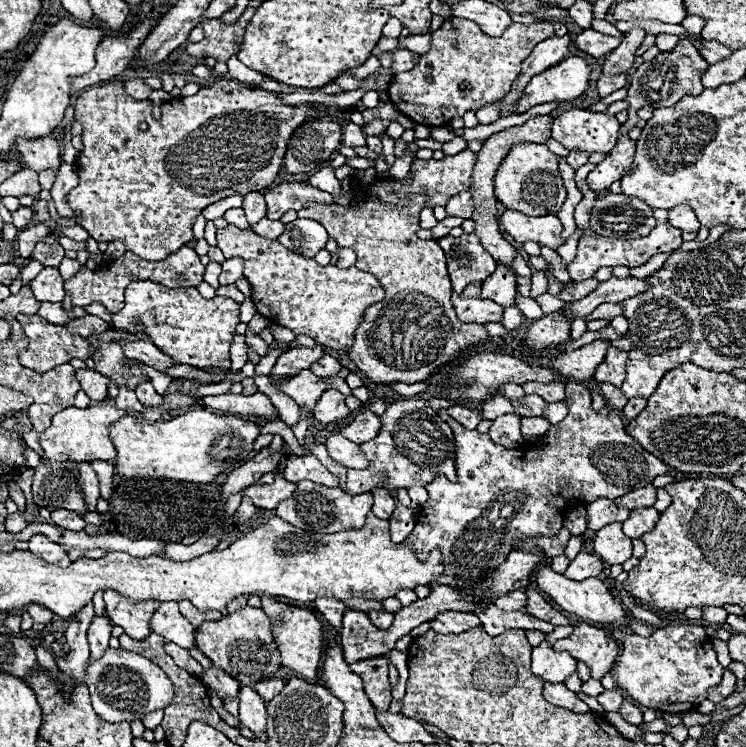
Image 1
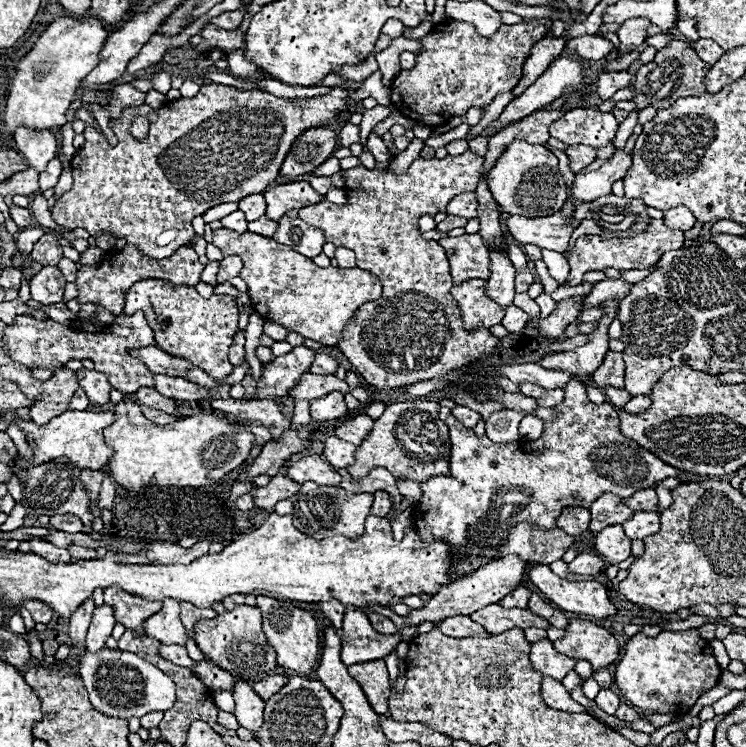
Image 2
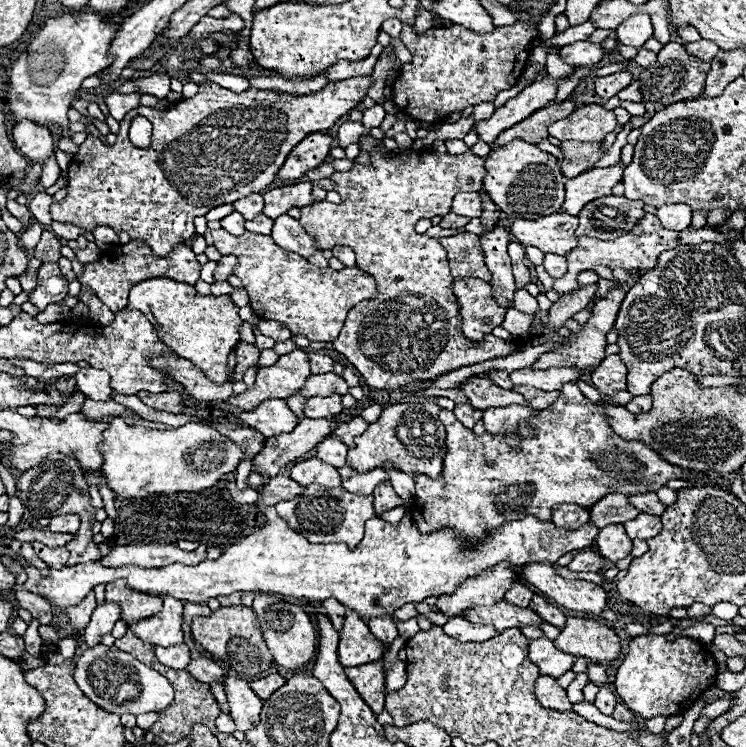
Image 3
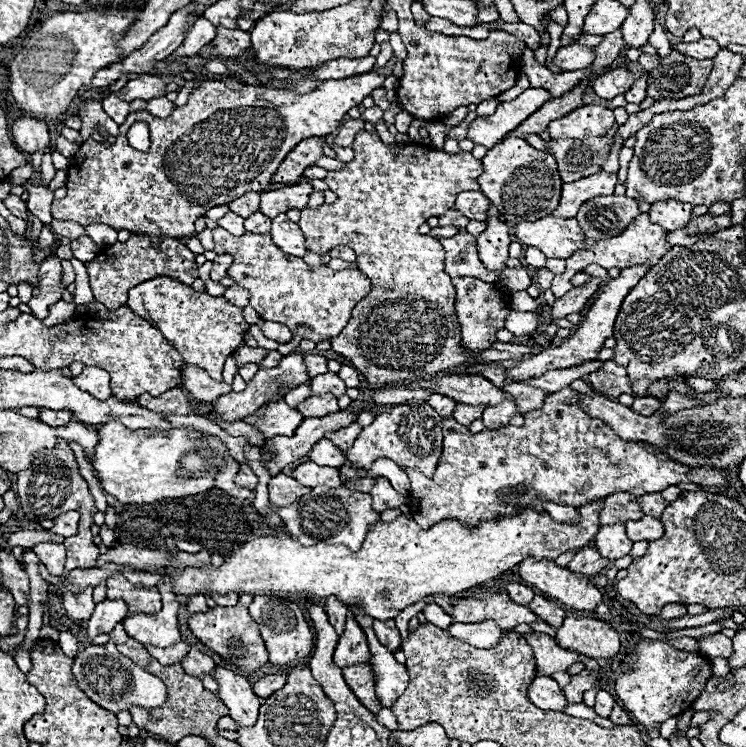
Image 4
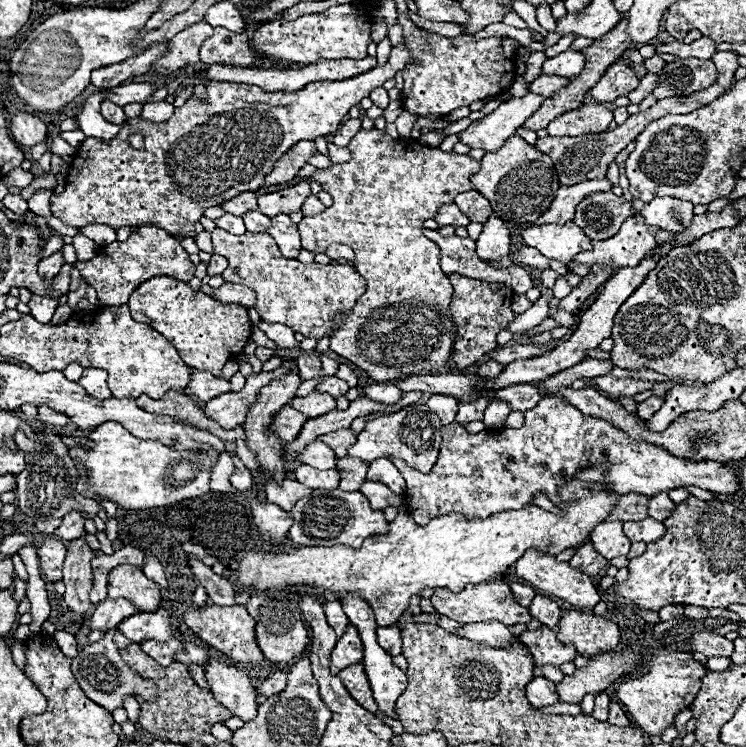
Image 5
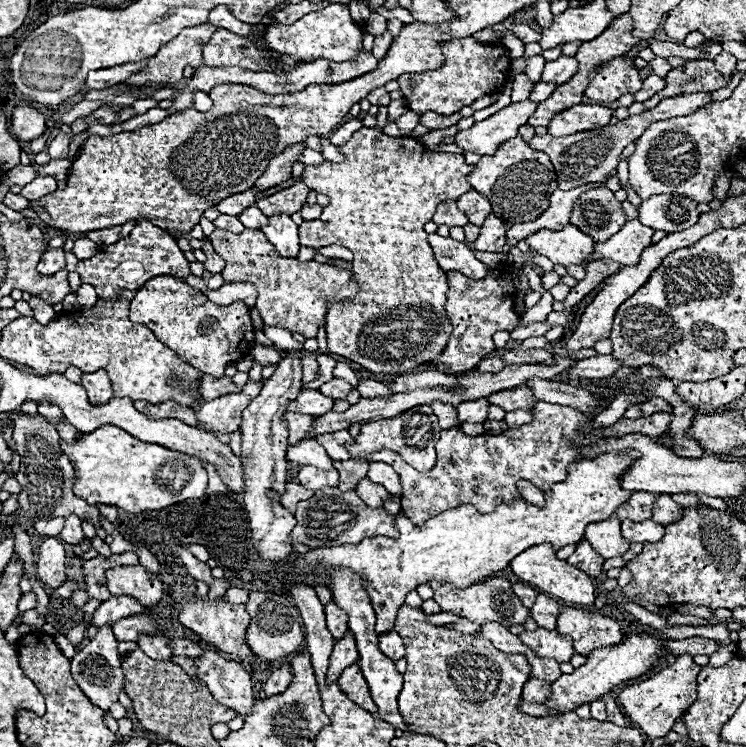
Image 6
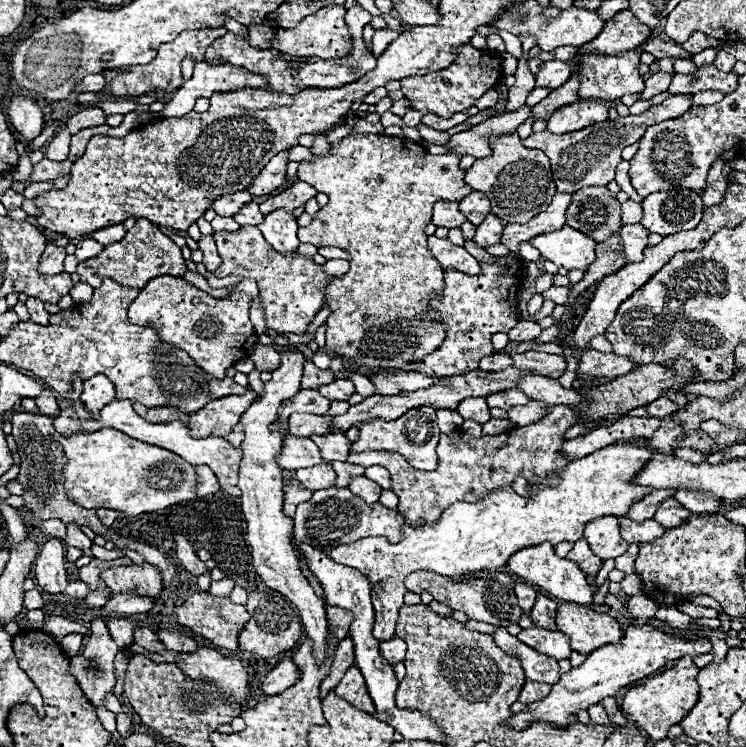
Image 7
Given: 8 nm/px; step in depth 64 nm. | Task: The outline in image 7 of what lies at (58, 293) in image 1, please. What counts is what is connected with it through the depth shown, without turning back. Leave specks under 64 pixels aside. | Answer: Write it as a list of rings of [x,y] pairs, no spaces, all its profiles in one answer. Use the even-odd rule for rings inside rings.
[[[49,241],[42,254],[38,270],[45,275],[55,275],[64,272],[64,260],[66,251],[63,247],[54,246],[53,241]],[[29,297],[25,304],[30,314],[30,320],[34,320],[36,324],[42,326],[47,326],[49,324],[50,314],[44,310],[44,302],[37,298]]]

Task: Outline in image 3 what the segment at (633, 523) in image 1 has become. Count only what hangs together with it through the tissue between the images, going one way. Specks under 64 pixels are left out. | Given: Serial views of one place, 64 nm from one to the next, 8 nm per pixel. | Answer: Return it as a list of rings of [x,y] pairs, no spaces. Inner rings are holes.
[[[640,512],[634,520],[624,522],[624,528],[632,540],[636,540],[636,538],[648,540],[652,536],[658,536],[658,532],[662,530],[662,522],[660,522],[660,516]]]

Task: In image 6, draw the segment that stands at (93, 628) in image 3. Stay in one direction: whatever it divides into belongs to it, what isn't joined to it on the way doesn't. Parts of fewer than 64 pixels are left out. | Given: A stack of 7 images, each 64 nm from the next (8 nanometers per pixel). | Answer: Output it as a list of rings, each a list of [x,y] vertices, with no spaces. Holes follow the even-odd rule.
[[[110,596],[108,600],[104,600],[98,610],[92,616],[92,624],[94,626],[112,626],[116,620],[134,616],[134,614],[142,614],[144,606],[138,604],[134,598],[130,596]]]

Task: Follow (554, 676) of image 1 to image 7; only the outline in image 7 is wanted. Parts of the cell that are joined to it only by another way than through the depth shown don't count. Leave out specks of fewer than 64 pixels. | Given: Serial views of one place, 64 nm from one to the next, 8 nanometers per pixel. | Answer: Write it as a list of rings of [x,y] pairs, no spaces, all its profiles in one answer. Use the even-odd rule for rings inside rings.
[[[534,626],[534,628],[522,630],[518,634],[518,640],[522,640],[526,646],[534,648],[536,652],[546,654],[556,660],[566,660],[566,658],[570,658],[570,652],[572,652],[572,648],[568,644],[568,636],[564,636],[558,630],[544,630],[544,628]]]

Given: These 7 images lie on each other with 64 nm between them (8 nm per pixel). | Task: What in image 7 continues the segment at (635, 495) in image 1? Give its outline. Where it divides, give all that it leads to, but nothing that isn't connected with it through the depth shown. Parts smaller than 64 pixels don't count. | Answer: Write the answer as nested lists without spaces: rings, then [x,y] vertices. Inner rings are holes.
[[[668,498],[668,500],[662,500],[660,508],[658,508],[656,514],[654,514],[654,520],[656,520],[658,524],[662,524],[664,528],[676,528],[676,526],[680,526],[688,516],[690,516],[690,512],[688,512],[684,506],[680,506],[674,498]]]

